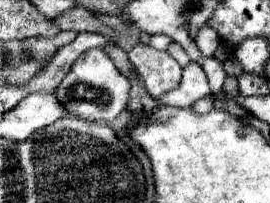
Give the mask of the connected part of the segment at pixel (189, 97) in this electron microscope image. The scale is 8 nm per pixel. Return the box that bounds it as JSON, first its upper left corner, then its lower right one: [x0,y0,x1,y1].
[161,61,213,107]

